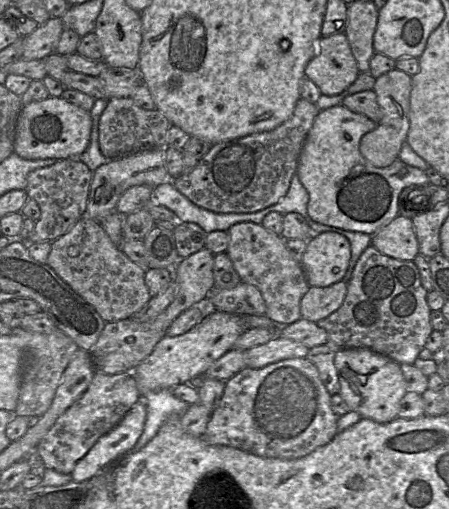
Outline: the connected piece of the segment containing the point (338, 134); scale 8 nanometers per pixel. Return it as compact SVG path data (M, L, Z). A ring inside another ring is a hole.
M342 104L319 111L304 141L297 167L299 180L309 193L307 211L313 221L373 236L399 215L399 196L403 190L429 185L424 170L406 164L400 158L388 167L376 167L361 155L361 138L377 125L367 116L353 112Z

